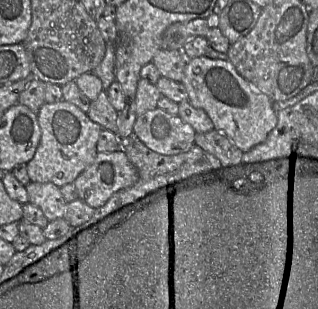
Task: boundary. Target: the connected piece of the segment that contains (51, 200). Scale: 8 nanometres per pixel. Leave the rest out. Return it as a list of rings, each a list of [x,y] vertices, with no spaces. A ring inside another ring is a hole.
[[[30,182],[25,187],[29,203],[39,207],[49,222],[64,217],[67,202],[60,187],[51,182]]]

